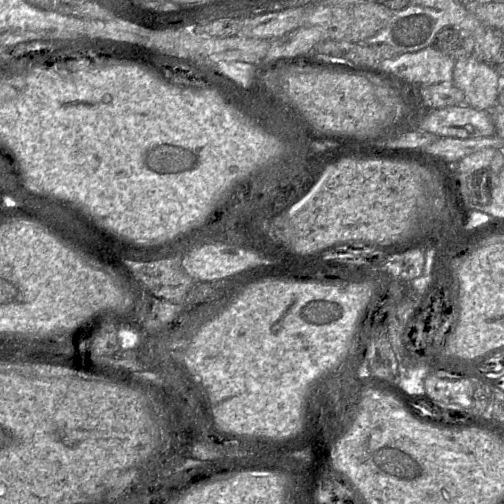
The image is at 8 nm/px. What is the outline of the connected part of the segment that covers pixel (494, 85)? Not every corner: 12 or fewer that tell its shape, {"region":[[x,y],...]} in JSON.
{"region":[[458,57],[453,84],[465,104],[492,110],[498,104],[498,70]]}

